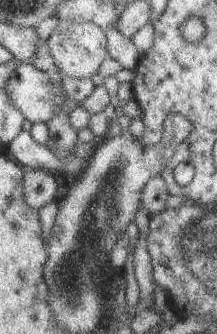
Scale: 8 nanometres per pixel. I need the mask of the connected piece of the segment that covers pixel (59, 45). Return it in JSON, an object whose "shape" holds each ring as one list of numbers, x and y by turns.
{"shape":[[60,20,47,40,46,48,50,50,50,54,52,54,60,72,64,76,70,76,70,78,91,79,92,76,98,75,102,62,109,57,108,50,106,50,104,30,90,21]]}

